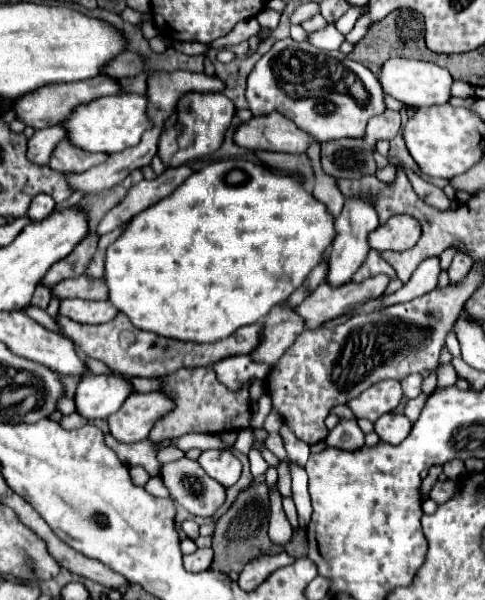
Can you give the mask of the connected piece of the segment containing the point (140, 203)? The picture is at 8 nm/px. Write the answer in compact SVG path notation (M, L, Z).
M182 165L178 169L164 171L160 177L156 177L152 181L142 179L140 183L132 185L132 189L124 197L124 201L120 201L112 211L108 211L104 215L104 219L96 227L96 233L98 235L104 235L104 233L120 227L128 219L136 217L138 211L146 209L148 205L154 205L156 201L160 201L166 195L170 195L172 191L176 191L176 187L180 183L184 183L192 173L194 173L194 169L190 165Z

